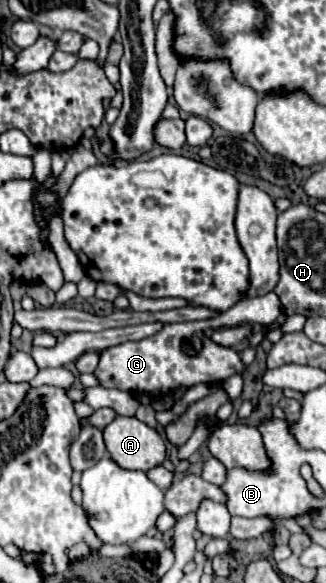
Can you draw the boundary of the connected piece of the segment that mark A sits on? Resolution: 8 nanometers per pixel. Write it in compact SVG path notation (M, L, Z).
M116 417L104 429L110 457L124 469L150 471L166 459L166 439L136 417Z

